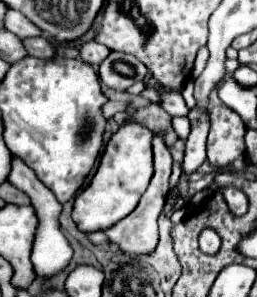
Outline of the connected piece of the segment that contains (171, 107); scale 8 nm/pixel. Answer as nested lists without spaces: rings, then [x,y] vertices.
[[[154,78],[148,80],[148,88],[152,88],[158,96],[160,96],[160,106],[174,118],[174,116],[186,116],[188,114],[188,106],[182,100],[182,94],[178,92],[166,92],[166,88],[162,84],[158,84]]]

